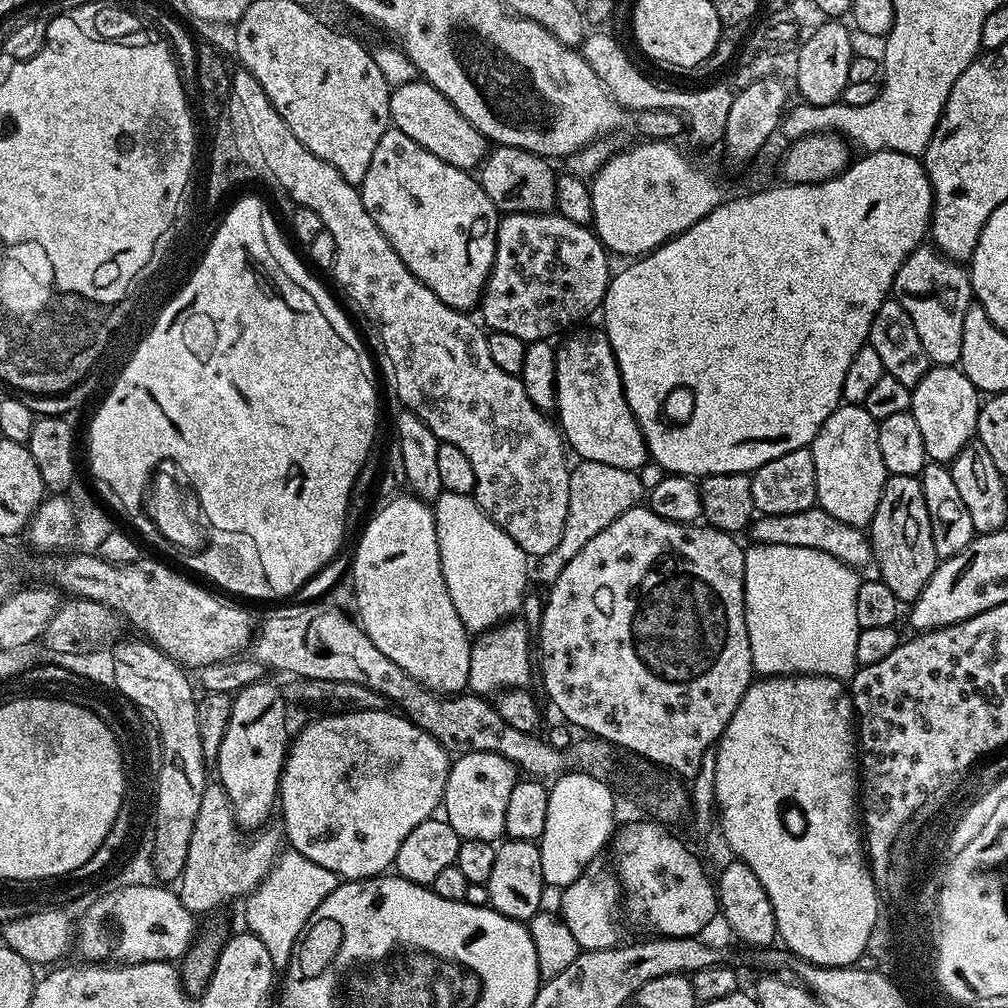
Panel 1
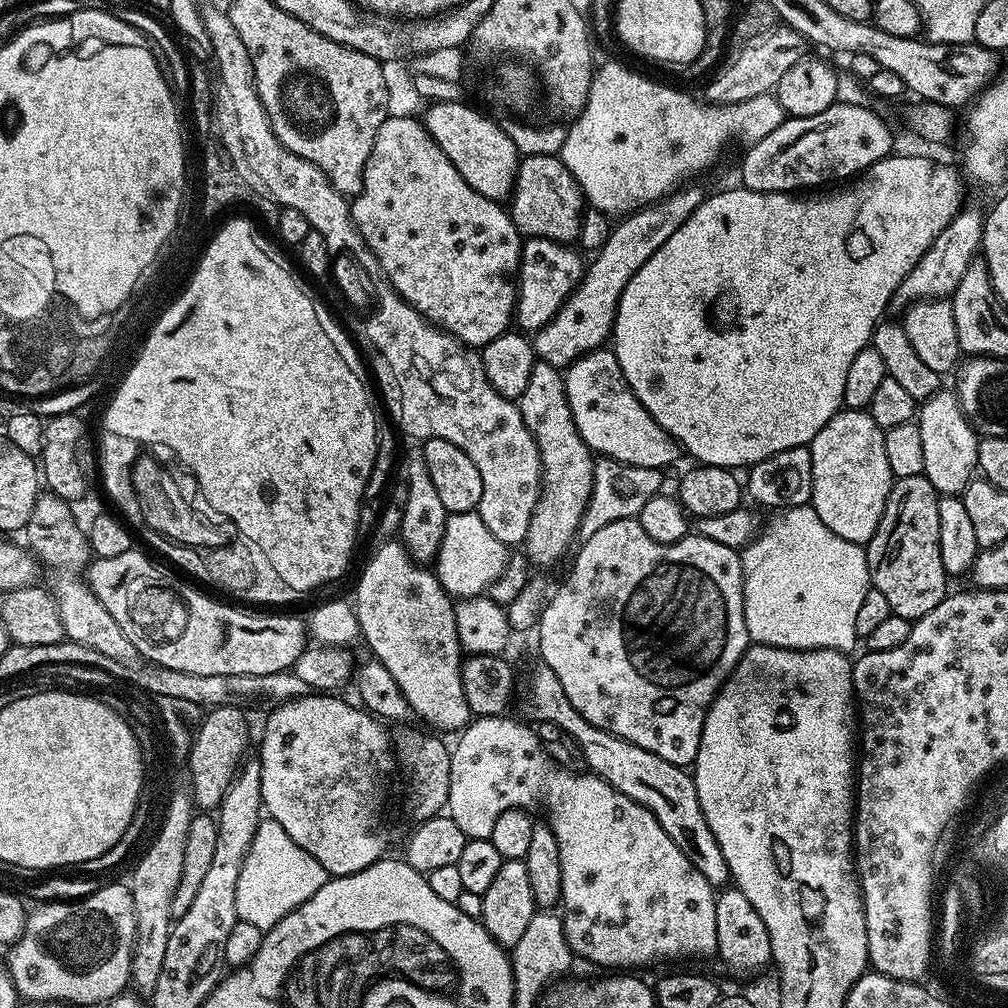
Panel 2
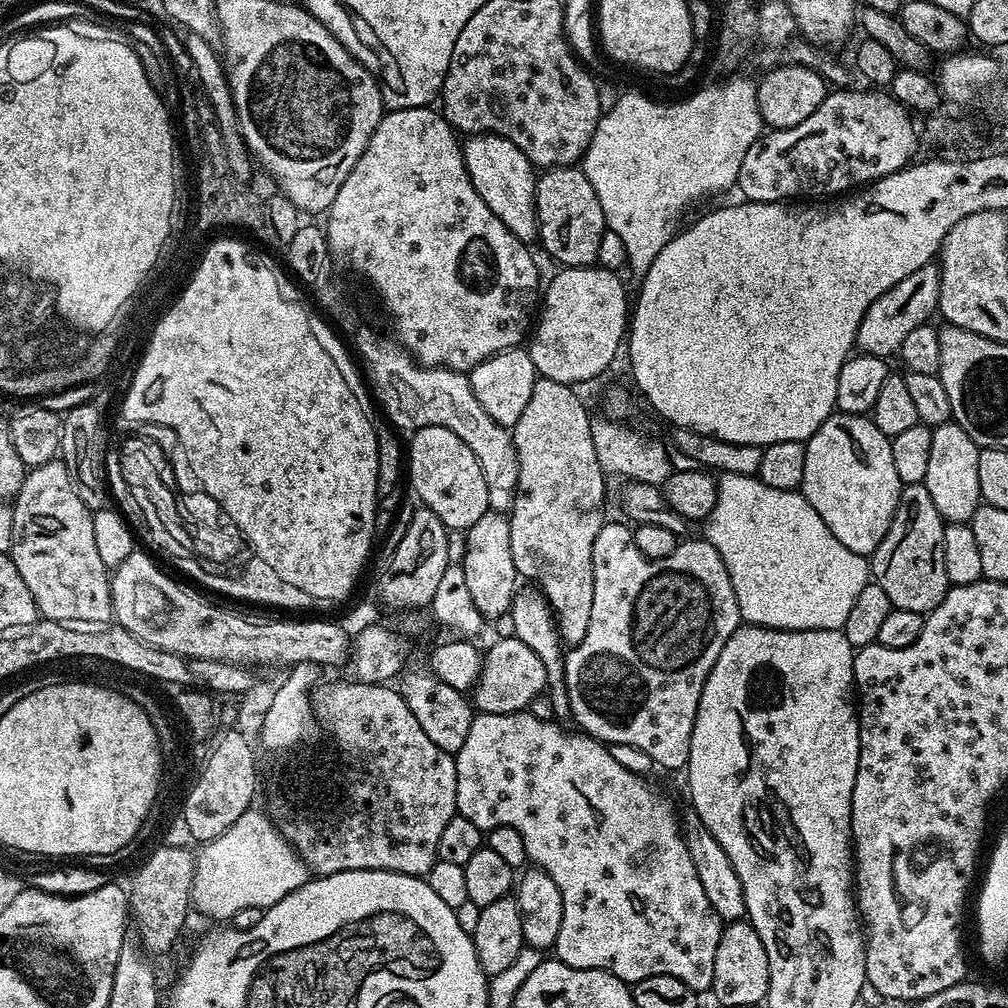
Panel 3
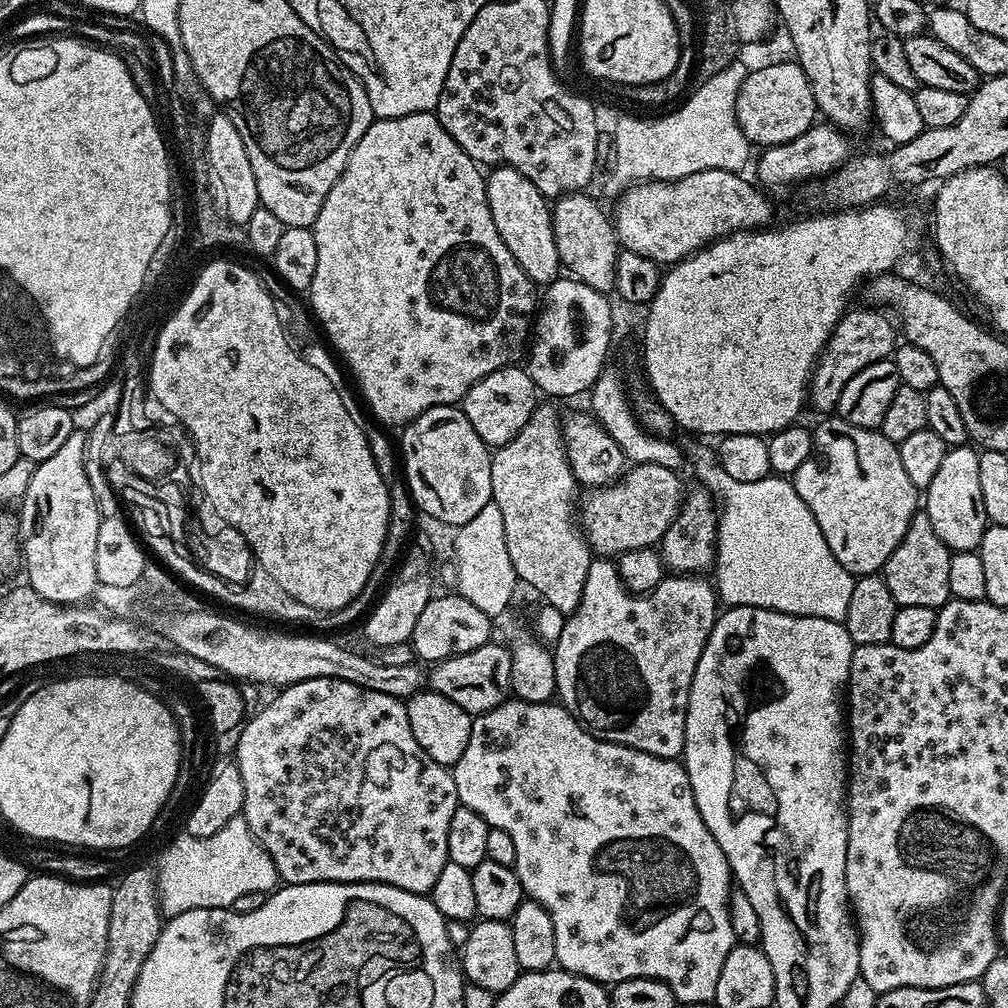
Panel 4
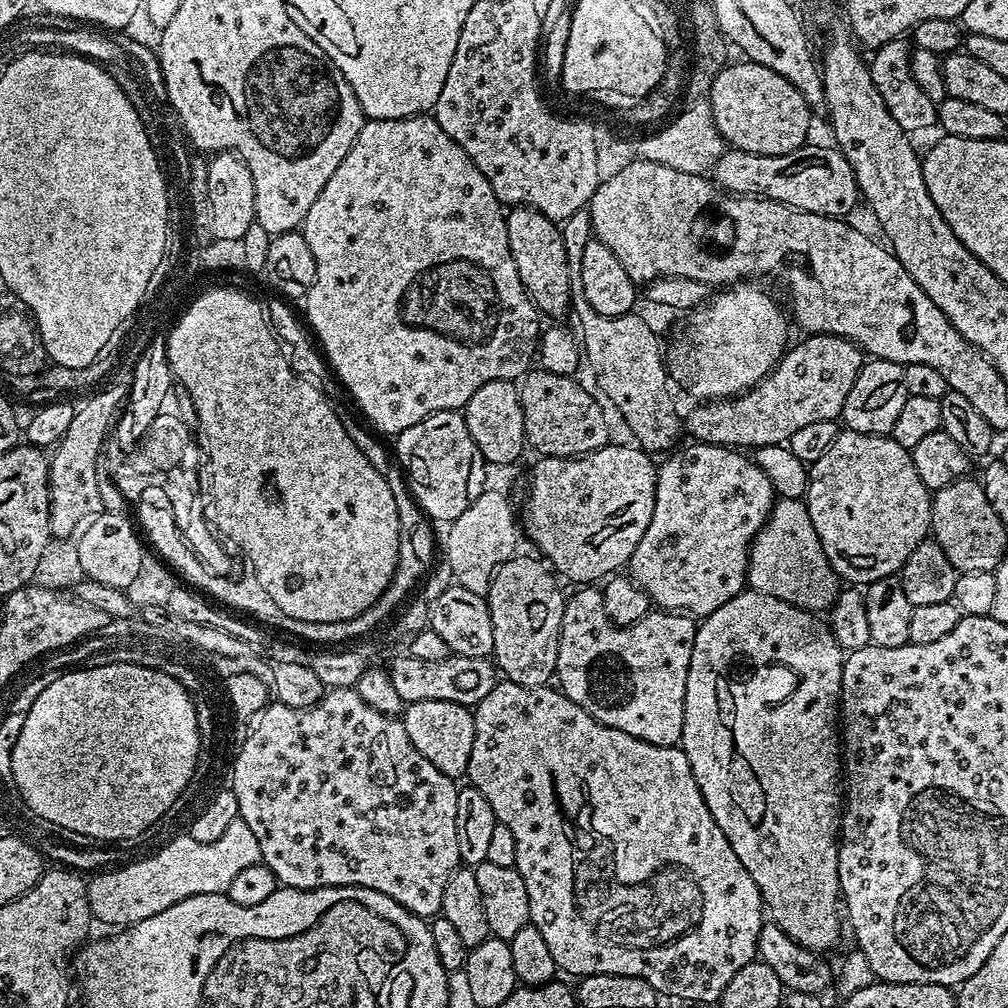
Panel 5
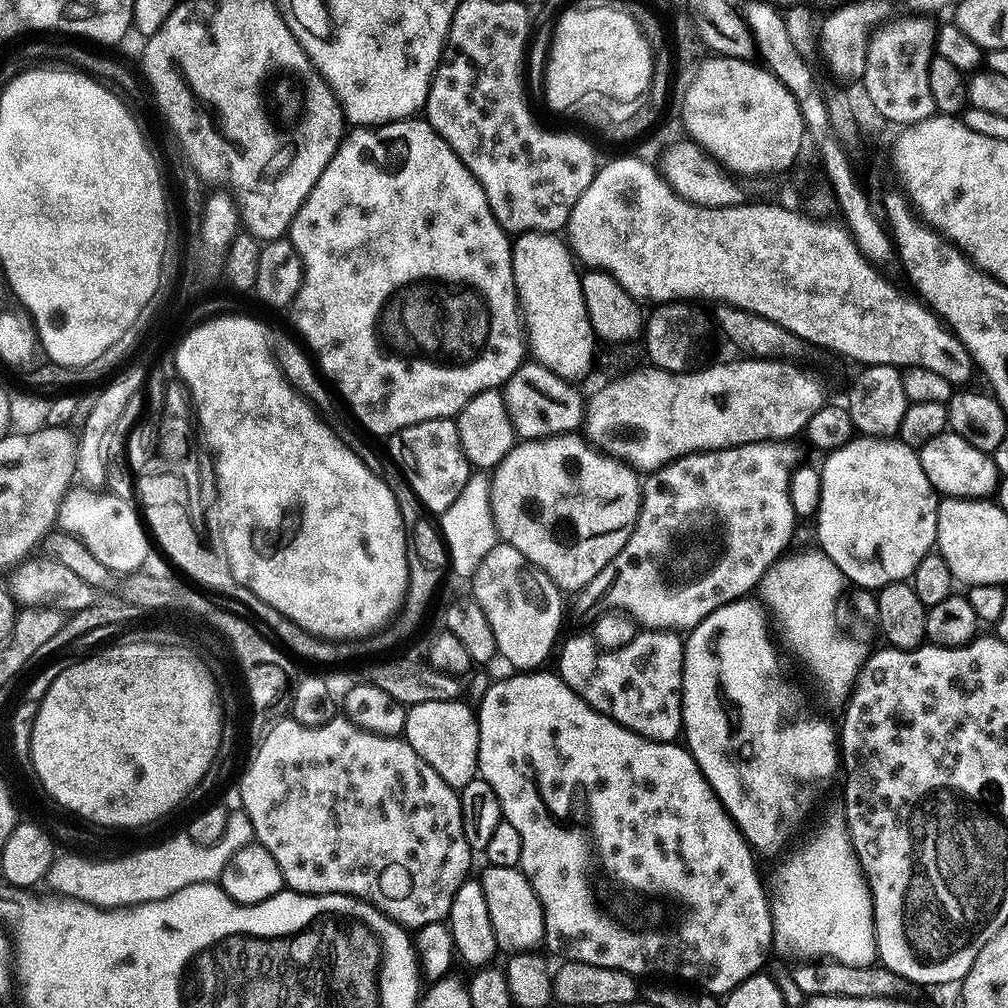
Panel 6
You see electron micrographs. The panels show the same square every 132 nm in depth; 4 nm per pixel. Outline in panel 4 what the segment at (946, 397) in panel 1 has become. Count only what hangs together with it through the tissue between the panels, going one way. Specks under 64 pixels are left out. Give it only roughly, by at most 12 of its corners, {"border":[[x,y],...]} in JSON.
{"border":[[949,447],[922,508],[952,552],[990,527],[980,452]]}

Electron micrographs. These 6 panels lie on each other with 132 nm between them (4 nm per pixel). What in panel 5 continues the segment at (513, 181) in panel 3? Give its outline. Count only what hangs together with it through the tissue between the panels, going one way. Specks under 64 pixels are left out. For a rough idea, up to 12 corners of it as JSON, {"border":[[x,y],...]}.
{"border":[[507,213],[514,266],[545,317],[569,311],[568,248],[557,221]]}

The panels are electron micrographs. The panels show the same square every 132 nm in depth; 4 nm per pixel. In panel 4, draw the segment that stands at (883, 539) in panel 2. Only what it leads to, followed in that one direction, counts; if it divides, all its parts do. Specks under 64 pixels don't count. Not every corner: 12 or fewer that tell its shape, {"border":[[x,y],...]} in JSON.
{"border":[[920,510],[884,563],[900,606],[950,599],[952,552]]}

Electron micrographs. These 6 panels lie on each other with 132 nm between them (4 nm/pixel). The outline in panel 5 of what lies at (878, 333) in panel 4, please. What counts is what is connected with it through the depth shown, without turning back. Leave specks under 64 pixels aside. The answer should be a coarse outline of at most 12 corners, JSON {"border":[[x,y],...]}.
{"border":[[808,334],[748,392],[697,403],[686,432],[737,450],[836,420],[866,362]]}

